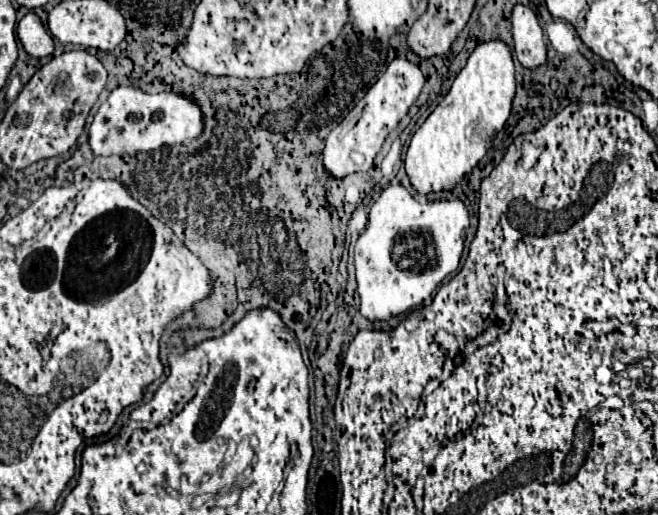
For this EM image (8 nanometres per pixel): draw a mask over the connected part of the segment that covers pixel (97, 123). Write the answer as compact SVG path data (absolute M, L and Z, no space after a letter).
M118 86L98 108L89 128L88 143L96 156L154 152L162 146L188 146L204 134L204 114L200 104L178 92L148 94L134 86Z

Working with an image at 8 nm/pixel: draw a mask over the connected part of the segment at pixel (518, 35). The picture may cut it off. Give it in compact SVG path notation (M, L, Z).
M514 6L512 10L512 38L518 62L532 70L546 62L544 34L536 14L528 6Z

